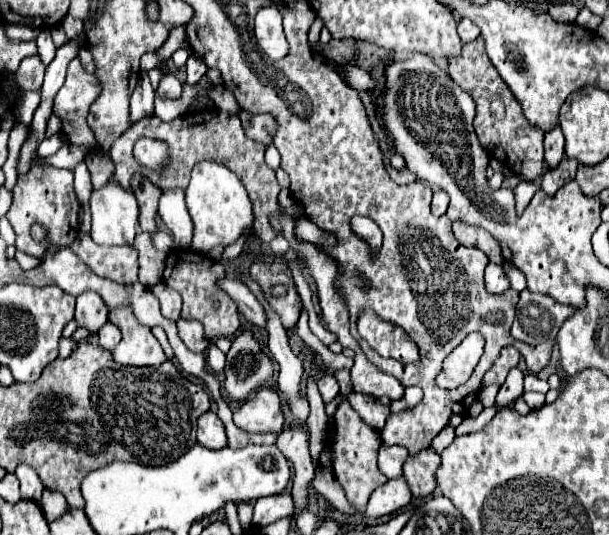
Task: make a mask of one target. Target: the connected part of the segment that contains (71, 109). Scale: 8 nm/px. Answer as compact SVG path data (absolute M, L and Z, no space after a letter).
M75 58L69 64L67 80L57 92L55 104L53 104L53 112L63 118L63 126L65 126L63 132L69 134L71 144L93 146L95 138L93 138L91 128L85 126L85 118L99 90L101 90L99 80L93 74L87 74L79 58Z

